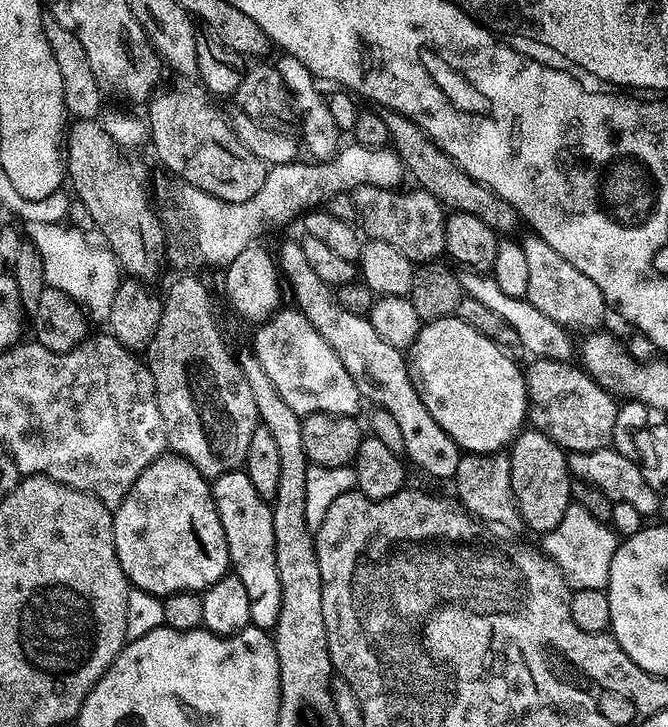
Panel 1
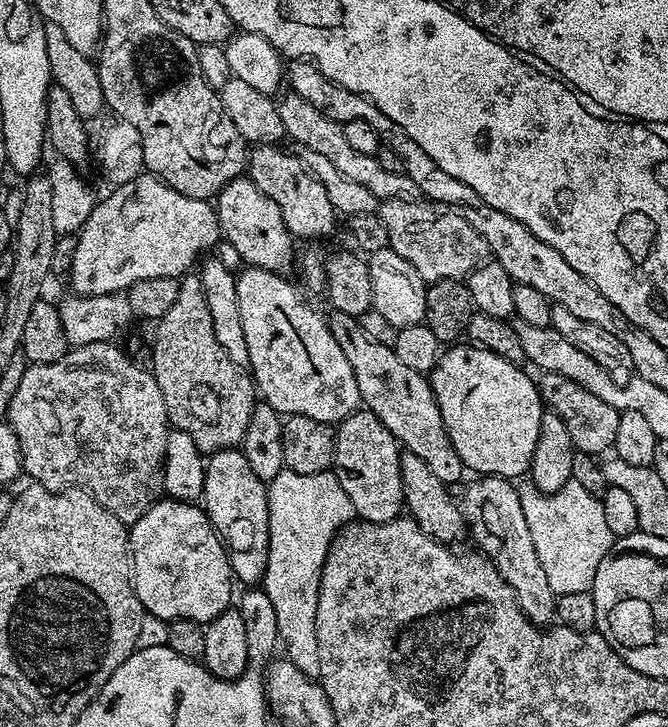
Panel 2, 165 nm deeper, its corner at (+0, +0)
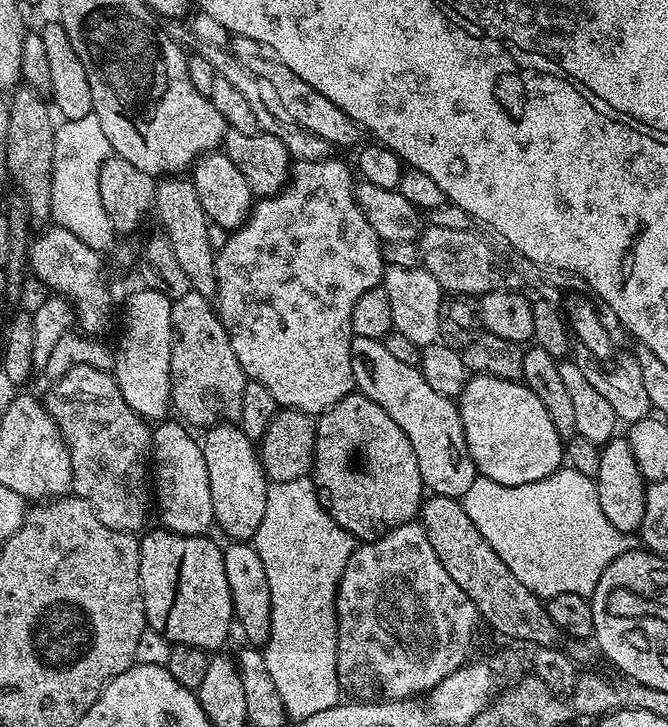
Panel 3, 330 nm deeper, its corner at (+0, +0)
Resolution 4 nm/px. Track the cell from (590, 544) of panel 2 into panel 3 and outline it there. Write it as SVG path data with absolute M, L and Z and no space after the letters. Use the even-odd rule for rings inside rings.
M567 466L544 480L522 486L502 486L477 475L462 503L498 557L541 598L554 594L591 597L604 571L630 548L629 537L602 514L595 479Z

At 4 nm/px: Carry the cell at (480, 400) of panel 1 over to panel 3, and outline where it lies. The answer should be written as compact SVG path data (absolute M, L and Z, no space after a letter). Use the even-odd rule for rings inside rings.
M469 375L458 397L462 418L462 430L466 434L466 446L479 475L490 478L502 486L522 486L544 480L557 472L566 460L566 444L561 440L546 406L542 406L538 394L518 380L503 380L493 376Z

